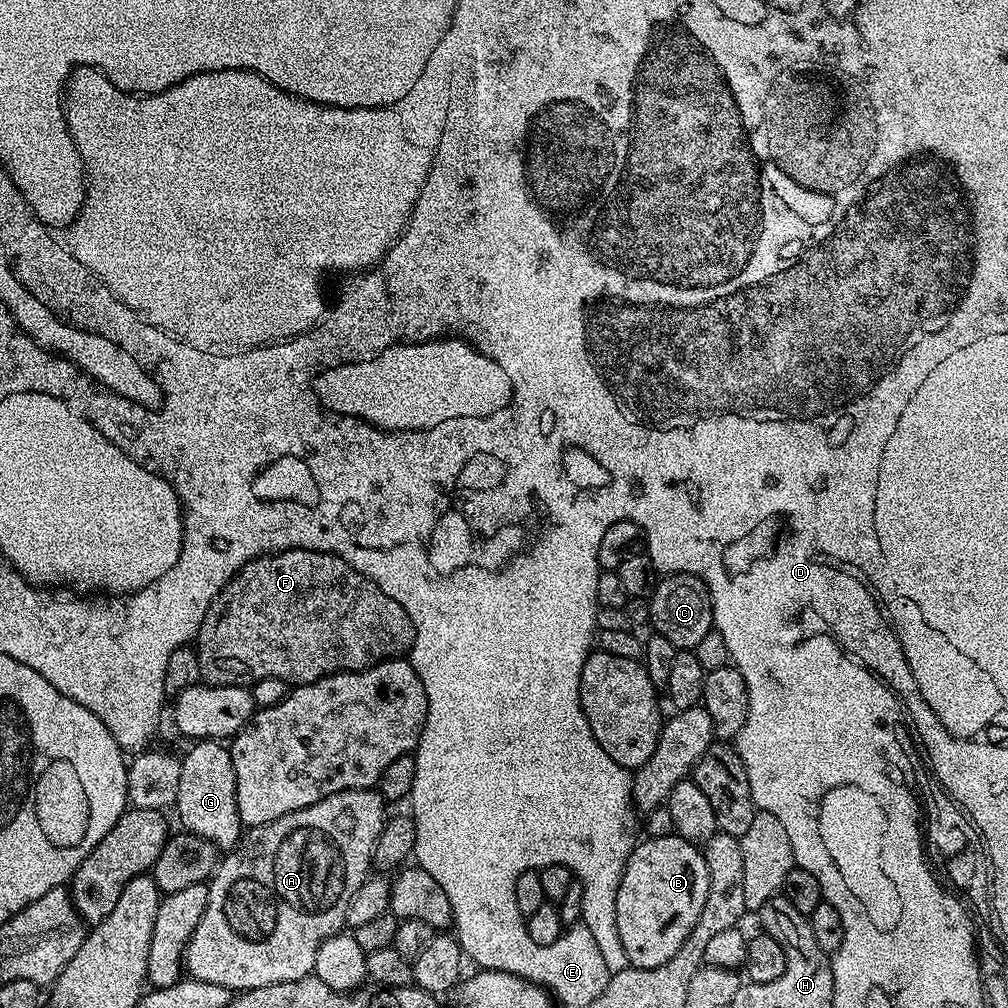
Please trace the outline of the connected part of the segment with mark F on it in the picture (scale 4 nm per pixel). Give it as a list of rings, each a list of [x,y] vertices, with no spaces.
[[[288,548],[284,552],[274,552],[271,556],[257,556],[245,568],[237,572],[236,577],[214,598],[214,602],[208,608],[206,618],[200,627],[200,633],[196,635],[194,647],[198,654],[198,666],[200,667],[200,679],[207,685],[214,687],[230,686],[245,687],[257,684],[262,678],[282,678],[290,686],[297,684],[313,684],[324,676],[333,676],[336,672],[361,672],[367,668],[373,668],[375,664],[381,664],[383,660],[395,660],[411,653],[412,643],[416,637],[416,627],[412,625],[412,619],[376,585],[369,576],[354,570],[350,562],[346,562],[333,552],[315,552],[305,548]]]

